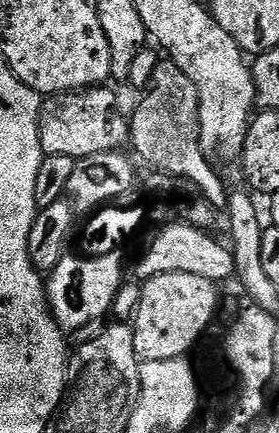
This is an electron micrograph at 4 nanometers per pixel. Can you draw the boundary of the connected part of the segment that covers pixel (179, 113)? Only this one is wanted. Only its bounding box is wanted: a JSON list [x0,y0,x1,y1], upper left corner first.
[128,58,229,211]

